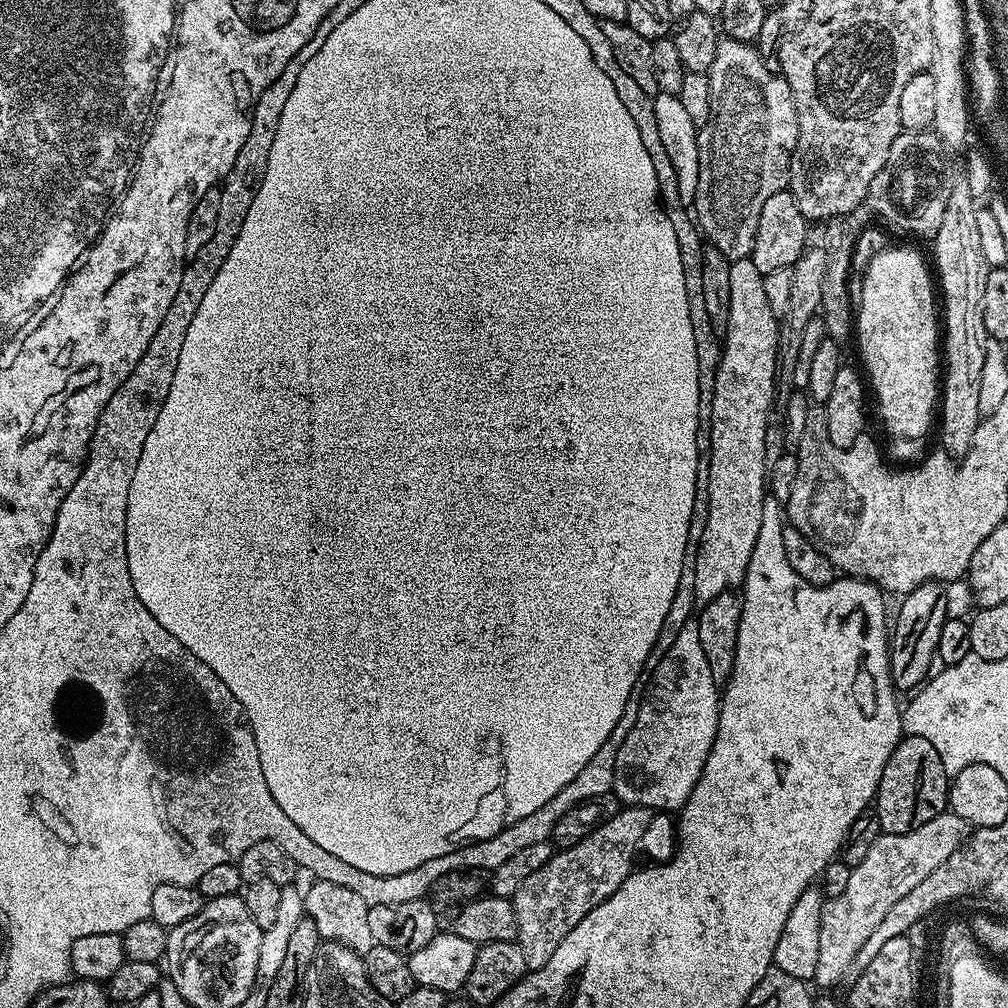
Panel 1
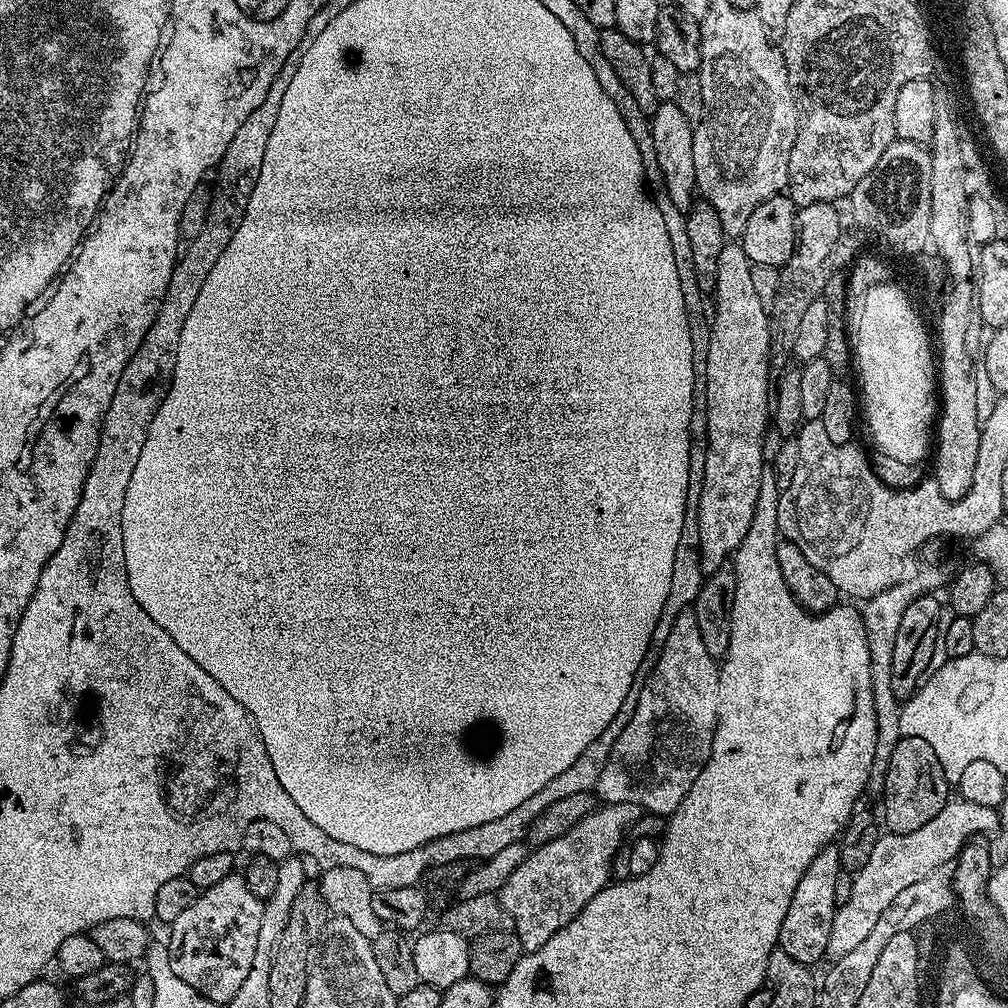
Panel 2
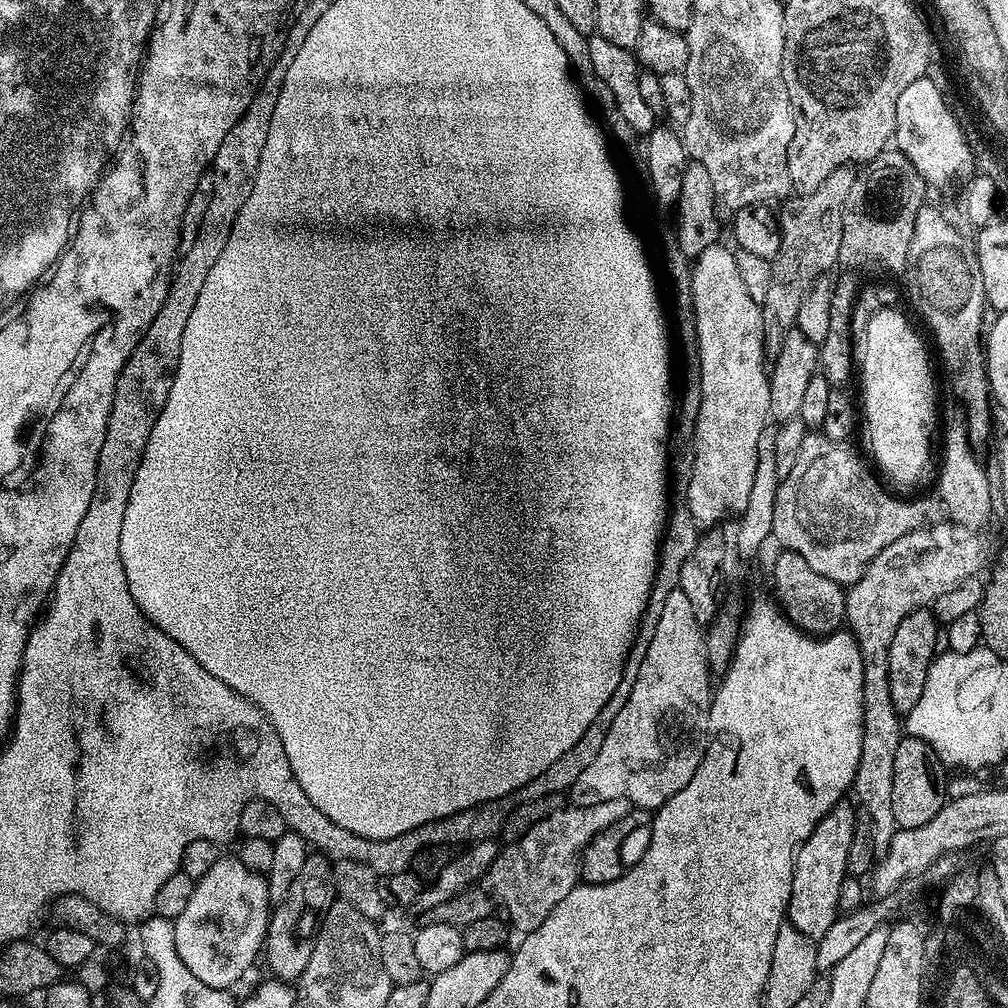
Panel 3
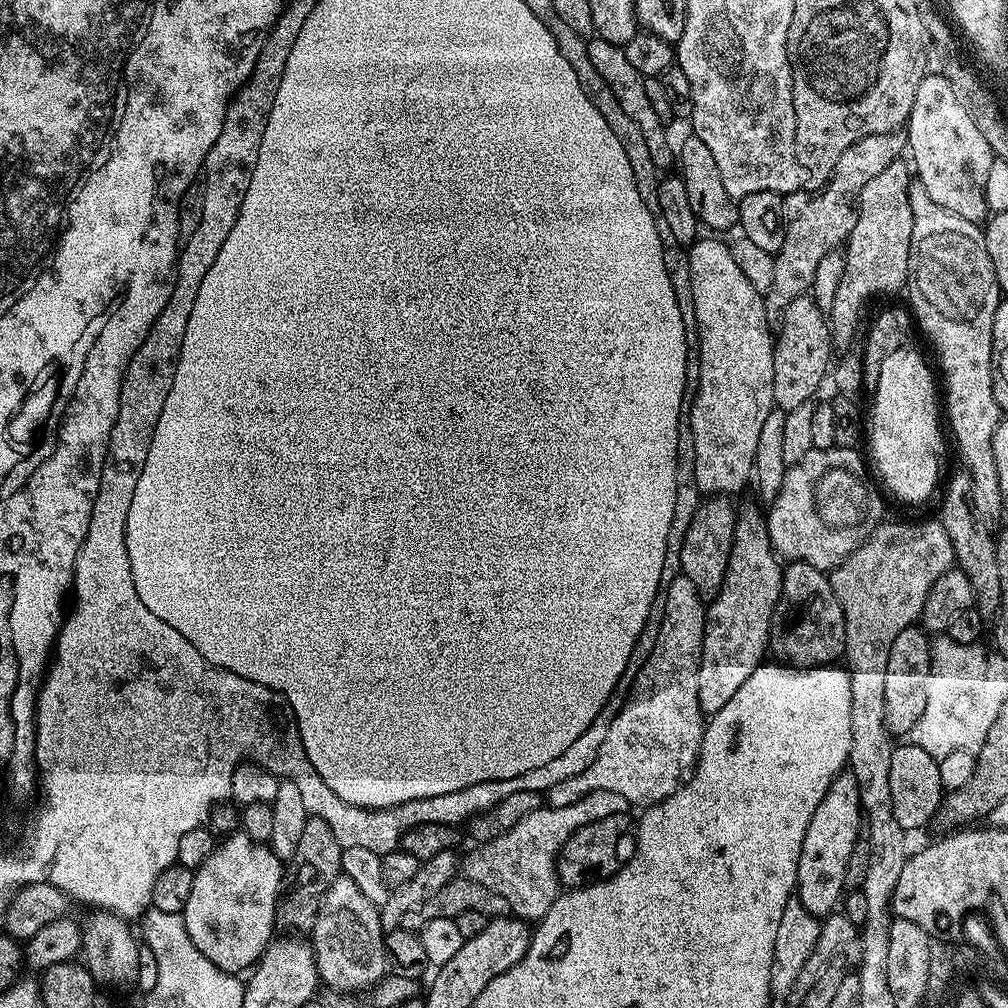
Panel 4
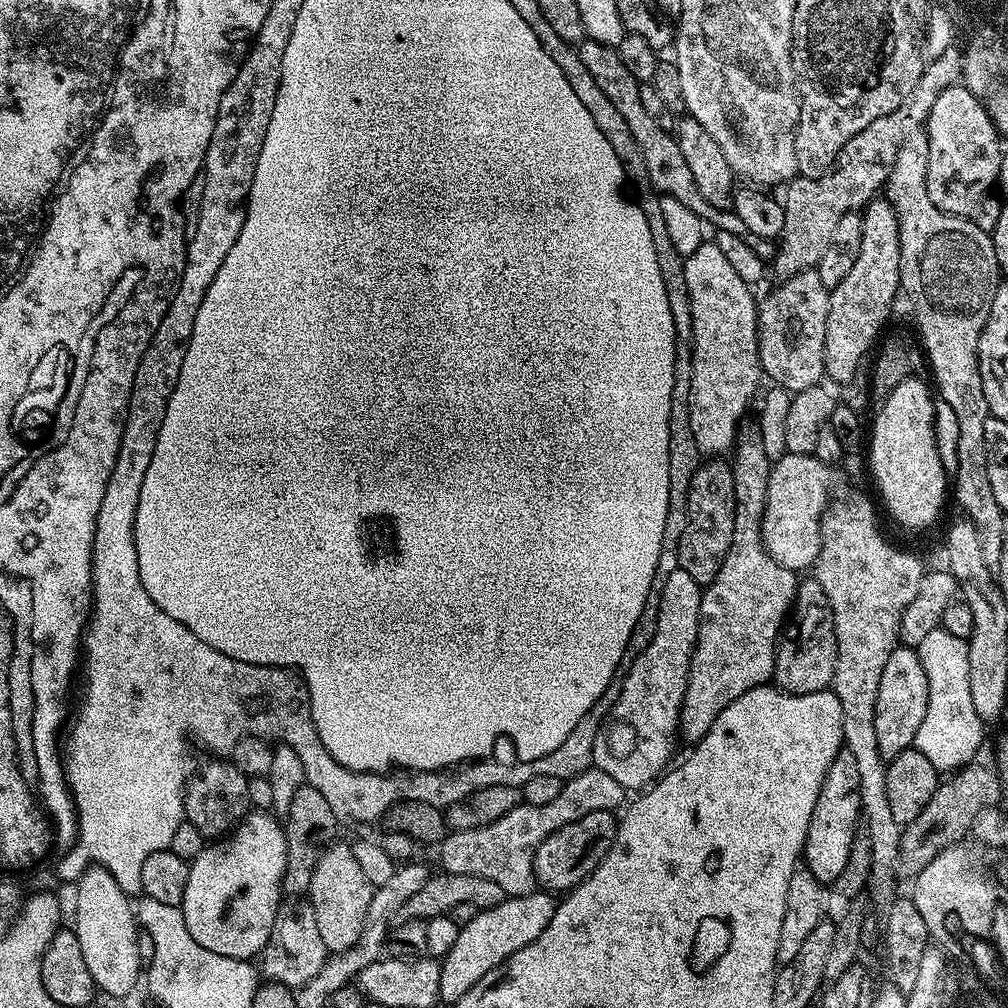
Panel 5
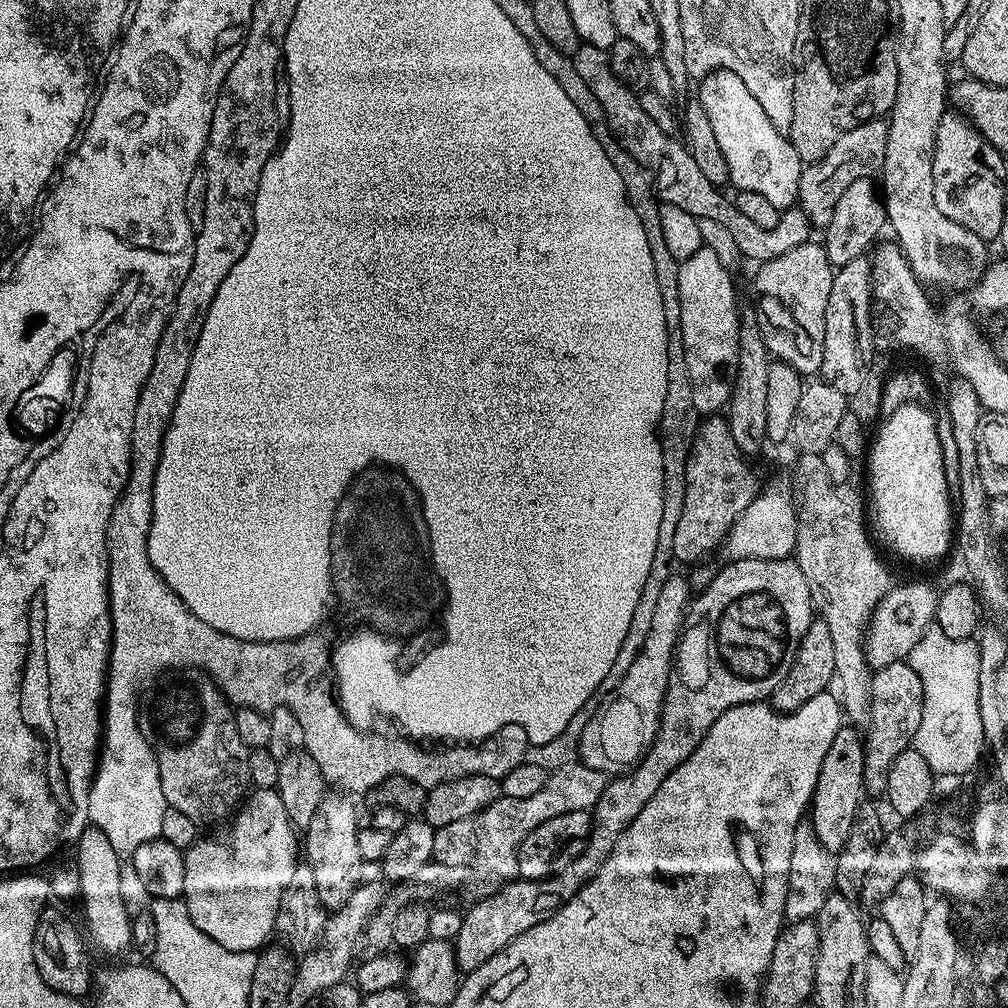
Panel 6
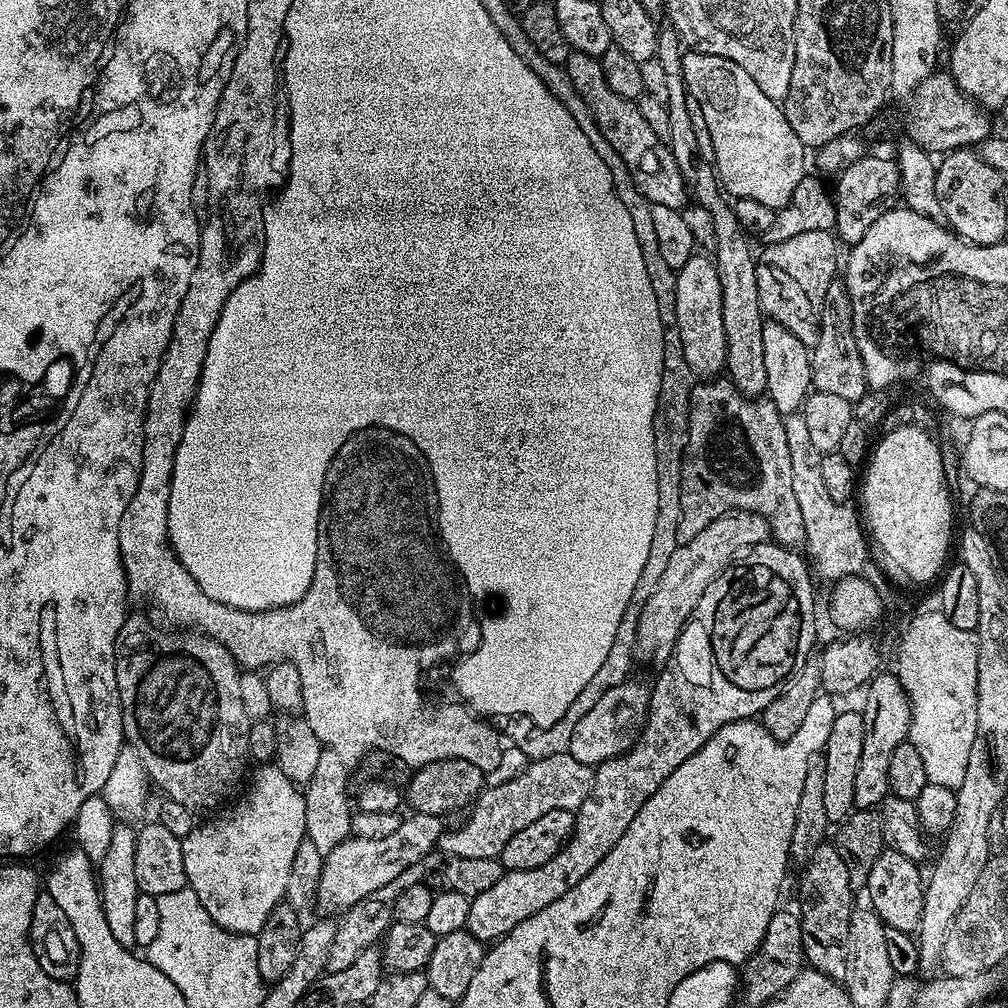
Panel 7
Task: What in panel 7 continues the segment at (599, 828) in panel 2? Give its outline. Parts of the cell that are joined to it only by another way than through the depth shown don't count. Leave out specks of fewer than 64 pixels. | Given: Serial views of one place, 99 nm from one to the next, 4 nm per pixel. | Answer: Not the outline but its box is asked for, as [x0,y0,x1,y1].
[438,754,593,860]

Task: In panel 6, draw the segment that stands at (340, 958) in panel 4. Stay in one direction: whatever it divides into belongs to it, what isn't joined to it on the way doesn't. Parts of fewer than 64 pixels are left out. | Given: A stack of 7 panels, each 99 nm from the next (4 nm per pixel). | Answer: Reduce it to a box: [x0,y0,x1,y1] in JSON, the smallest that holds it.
[304,792,366,910]

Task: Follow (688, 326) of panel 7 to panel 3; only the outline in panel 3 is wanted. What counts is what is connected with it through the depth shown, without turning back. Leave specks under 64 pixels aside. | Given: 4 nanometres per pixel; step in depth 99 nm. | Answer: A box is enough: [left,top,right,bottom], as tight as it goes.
[686,243,770,530]

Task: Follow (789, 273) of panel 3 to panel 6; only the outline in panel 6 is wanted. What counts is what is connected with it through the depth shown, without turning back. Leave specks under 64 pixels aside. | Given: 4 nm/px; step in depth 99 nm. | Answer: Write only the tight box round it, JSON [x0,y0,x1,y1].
[798,119,887,229]

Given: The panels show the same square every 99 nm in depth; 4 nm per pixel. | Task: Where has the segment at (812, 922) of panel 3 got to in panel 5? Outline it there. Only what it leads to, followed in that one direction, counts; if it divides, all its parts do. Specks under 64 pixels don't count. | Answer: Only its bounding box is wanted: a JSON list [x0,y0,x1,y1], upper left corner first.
[802,747,861,882]

